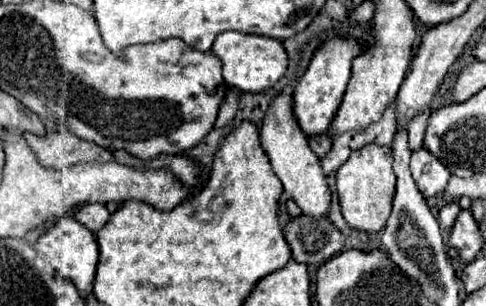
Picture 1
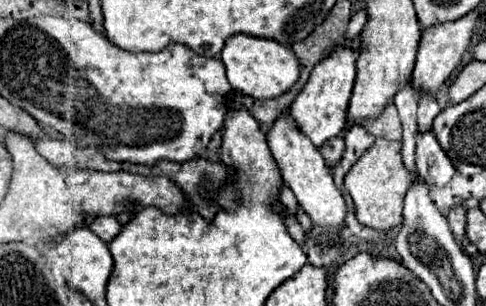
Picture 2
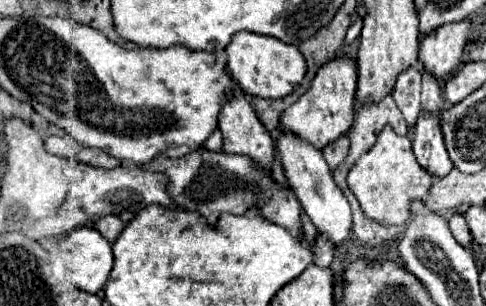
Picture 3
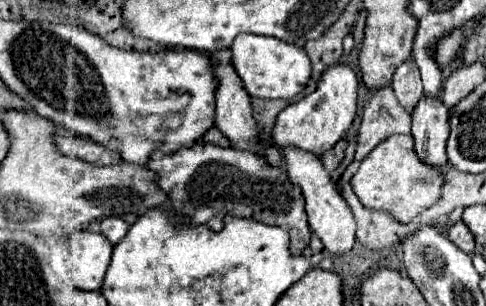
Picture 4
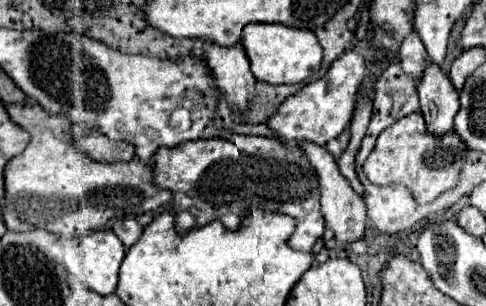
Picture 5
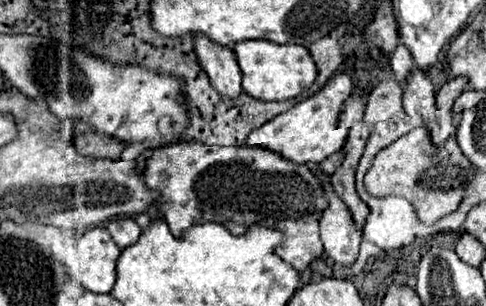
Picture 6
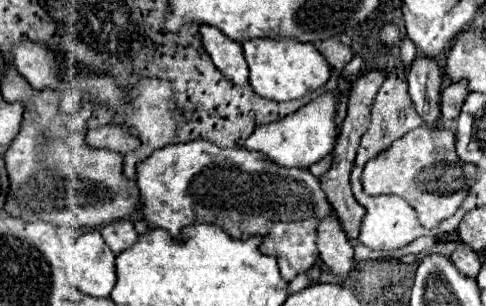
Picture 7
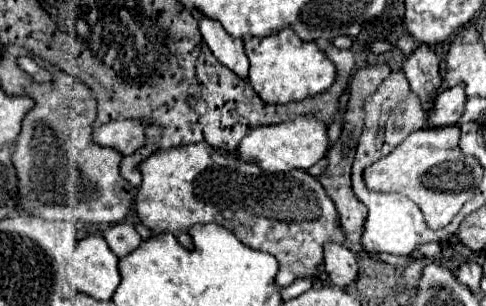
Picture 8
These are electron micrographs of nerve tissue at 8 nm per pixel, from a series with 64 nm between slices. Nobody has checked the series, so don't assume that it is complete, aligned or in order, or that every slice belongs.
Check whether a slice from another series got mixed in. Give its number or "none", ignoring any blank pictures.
none

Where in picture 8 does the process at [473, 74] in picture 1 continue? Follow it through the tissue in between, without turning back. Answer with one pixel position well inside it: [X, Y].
[448, 108]

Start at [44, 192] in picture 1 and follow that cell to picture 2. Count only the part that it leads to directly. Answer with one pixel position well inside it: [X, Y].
[42, 201]

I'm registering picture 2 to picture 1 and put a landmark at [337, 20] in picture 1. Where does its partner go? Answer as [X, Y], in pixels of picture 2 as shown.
[341, 21]

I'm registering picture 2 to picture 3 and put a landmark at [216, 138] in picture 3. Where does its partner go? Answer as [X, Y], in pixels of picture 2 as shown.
[214, 141]

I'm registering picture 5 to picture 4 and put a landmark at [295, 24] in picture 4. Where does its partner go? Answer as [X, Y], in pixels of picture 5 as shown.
[299, 9]

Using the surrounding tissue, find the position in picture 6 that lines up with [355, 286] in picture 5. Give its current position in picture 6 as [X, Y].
[348, 301]

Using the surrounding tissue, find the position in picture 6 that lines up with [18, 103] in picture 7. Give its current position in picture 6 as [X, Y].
[12, 105]

